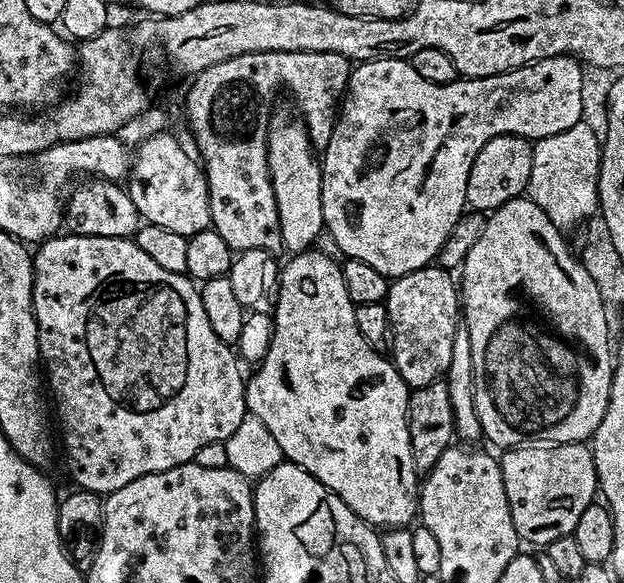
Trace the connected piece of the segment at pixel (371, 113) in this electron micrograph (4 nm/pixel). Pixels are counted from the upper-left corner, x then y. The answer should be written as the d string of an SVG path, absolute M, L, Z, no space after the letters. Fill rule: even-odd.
M567 55L563 57L547 57L541 61L532 61L528 65L523 65L517 69L512 69L509 73L499 73L487 78L488 85L488 109L472 109L472 85L468 79L457 79L439 85L430 83L430 79L422 79L418 71L407 60L394 57L380 57L376 61L361 61L352 70L352 78L348 81L347 90L342 98L342 104L338 110L336 126L332 132L332 138L327 147L322 150L323 173L321 175L321 203L322 215L324 216L324 229L334 237L338 247L341 248L345 258L370 263L374 271L382 271L382 275L389 279L404 277L416 269L423 269L431 266L440 254L442 243L450 235L450 231L458 223L458 219L466 212L466 183L470 175L470 167L482 151L482 147L492 137L527 137L529 139L539 139L554 136L564 131L585 116L584 113L584 85L580 82L581 62L574 57ZM508 105L517 105L520 109L504 109Z

